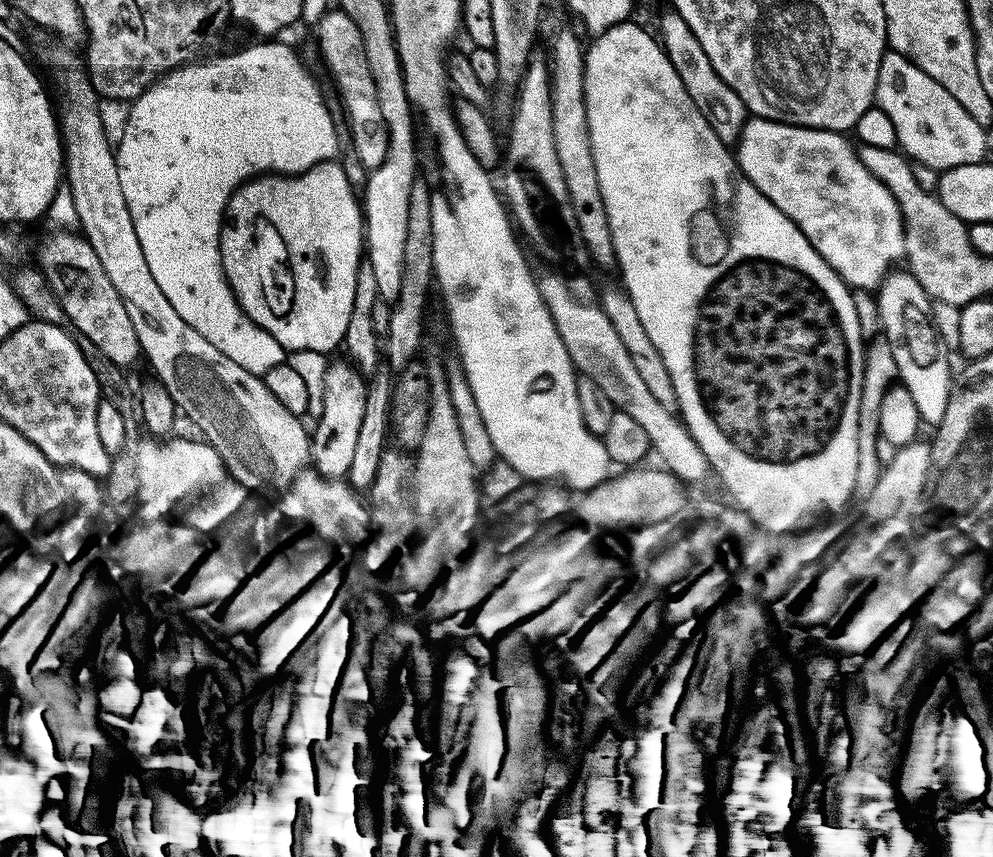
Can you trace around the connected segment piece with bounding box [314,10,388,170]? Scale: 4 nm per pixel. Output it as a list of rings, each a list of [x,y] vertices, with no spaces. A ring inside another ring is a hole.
[[[329,10],[315,25],[316,40],[320,43],[320,52],[328,63],[328,72],[340,91],[340,100],[344,103],[344,116],[348,119],[348,128],[352,131],[352,154],[365,169],[376,168],[386,158],[388,149],[388,127],[384,125],[382,110],[378,106],[378,94],[374,90],[374,78],[368,69],[364,52],[360,49],[358,26],[339,10]]]

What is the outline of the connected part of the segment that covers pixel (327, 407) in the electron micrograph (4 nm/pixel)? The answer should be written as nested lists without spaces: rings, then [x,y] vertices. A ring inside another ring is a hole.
[[[342,360],[342,362],[338,363],[335,361],[329,365],[326,382],[324,383],[322,414],[316,418],[315,424],[317,426],[316,428],[313,427],[310,436],[310,456],[315,471],[319,472],[325,479],[343,479],[348,473],[350,464],[352,464],[358,433],[360,433],[360,426],[362,426],[362,420],[364,420],[367,383],[363,373],[349,361]]]

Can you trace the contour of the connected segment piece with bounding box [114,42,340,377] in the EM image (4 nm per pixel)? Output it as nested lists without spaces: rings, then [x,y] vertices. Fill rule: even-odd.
[[[262,42],[266,44],[252,44],[249,48],[244,48],[241,52],[232,52],[229,56],[216,56],[213,60],[208,60],[205,64],[196,64],[197,62],[189,62],[181,67],[173,68],[172,71],[164,73],[155,82],[145,88],[141,96],[136,97],[131,101],[128,112],[128,121],[124,124],[124,133],[120,136],[120,144],[115,145],[116,165],[118,166],[118,182],[122,182],[122,194],[126,194],[126,206],[130,210],[130,218],[134,218],[134,230],[138,234],[138,242],[142,242],[142,254],[146,254],[146,263],[150,265],[150,274],[154,274],[154,282],[158,282],[158,287],[162,290],[162,294],[166,294],[166,299],[170,302],[170,306],[174,306],[174,310],[178,310],[178,315],[189,324],[194,326],[194,330],[198,330],[198,334],[202,334],[202,338],[206,338],[206,342],[212,343],[218,350],[222,350],[222,354],[226,354],[226,358],[230,358],[237,366],[242,366],[242,370],[250,370],[250,374],[263,377],[264,373],[274,370],[274,366],[285,363],[286,350],[281,346],[276,339],[272,337],[266,329],[258,326],[248,315],[240,309],[240,303],[237,302],[236,296],[232,293],[232,288],[228,284],[228,279],[224,276],[224,267],[222,266],[222,258],[220,257],[220,230],[224,222],[224,213],[228,211],[228,199],[232,197],[232,193],[240,187],[241,184],[261,175],[261,174],[295,174],[297,172],[305,172],[307,168],[313,168],[319,164],[321,160],[336,160],[338,154],[336,151],[340,148],[340,136],[336,133],[336,124],[332,121],[332,112],[324,105],[324,96],[320,93],[320,88],[316,85],[316,80],[300,65],[300,60],[296,57],[296,52],[288,44],[270,44],[274,42]]]

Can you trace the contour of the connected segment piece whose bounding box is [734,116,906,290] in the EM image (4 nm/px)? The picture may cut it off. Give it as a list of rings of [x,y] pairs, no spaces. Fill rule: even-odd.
[[[752,116],[745,120],[744,129],[734,145],[736,165],[740,173],[818,250],[818,254],[837,272],[849,289],[879,289],[890,269],[905,259],[904,219],[894,194],[866,166],[862,166],[859,151],[848,141],[847,135],[831,132],[825,128],[803,128],[801,124],[783,124],[781,120],[763,120]]]

